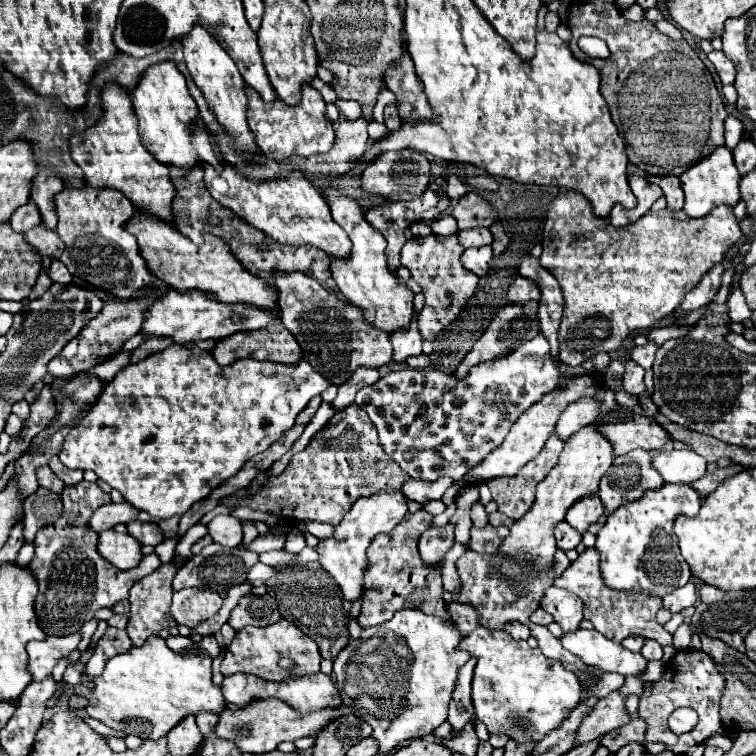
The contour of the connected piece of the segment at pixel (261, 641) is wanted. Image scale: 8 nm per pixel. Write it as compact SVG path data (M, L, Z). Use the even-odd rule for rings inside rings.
M279 620L271 626L265 628L255 628L255 626L247 626L243 630L239 630L233 638L233 642L229 644L229 648L225 650L225 658L221 664L221 674L223 676L231 676L237 672L243 674L255 674L263 680L271 680L271 682L281 682L287 676L303 676L303 674L313 674L319 672L319 662L321 662L321 654L317 650L315 640L311 640L307 634L303 634L295 624L287 622L287 620ZM287 656L295 662L295 668L283 670L277 666L277 662Z

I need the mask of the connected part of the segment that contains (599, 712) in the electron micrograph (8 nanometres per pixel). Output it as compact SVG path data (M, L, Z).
M611 692L607 698L599 700L593 706L593 710L583 718L573 746L581 746L585 742L601 738L601 736L609 734L611 730L617 730L623 724L627 724L629 716L627 716L623 702L625 702L625 698L619 692Z

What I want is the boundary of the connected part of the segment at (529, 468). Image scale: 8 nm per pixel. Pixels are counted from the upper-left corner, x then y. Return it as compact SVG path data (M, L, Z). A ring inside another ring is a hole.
M555 434L547 440L545 448L539 452L535 460L521 468L515 478L497 478L487 486L493 494L493 500L499 506L499 512L505 516L519 520L535 500L537 484L551 472L551 468L559 460L559 452L563 450L563 442L555 438Z

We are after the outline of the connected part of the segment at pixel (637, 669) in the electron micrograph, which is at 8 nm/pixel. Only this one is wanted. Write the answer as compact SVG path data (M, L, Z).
M577 630L563 634L561 644L565 650L581 658L587 666L595 666L605 672L619 672L623 676L643 674L647 660L641 654L635 654L623 648L617 642L603 638L595 630Z

